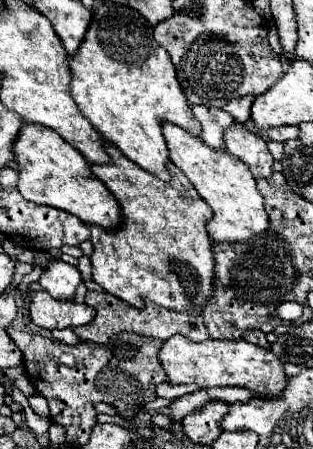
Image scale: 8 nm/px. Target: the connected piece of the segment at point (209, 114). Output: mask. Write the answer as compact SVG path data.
M191 106L191 110L201 122L201 128L203 128L201 140L213 150L225 150L225 130L233 124L233 118L221 108Z

